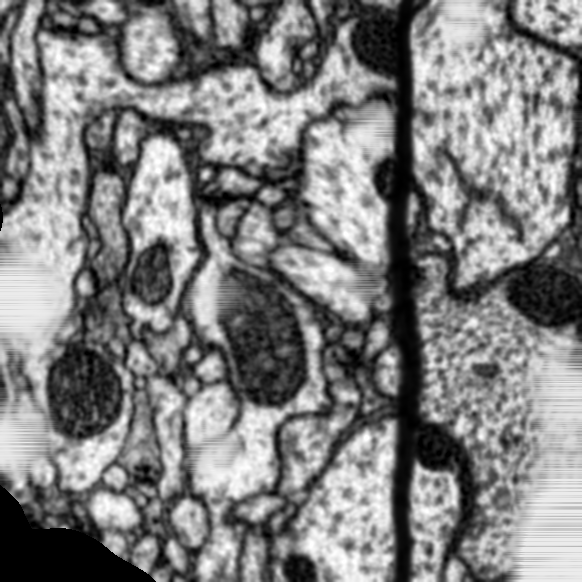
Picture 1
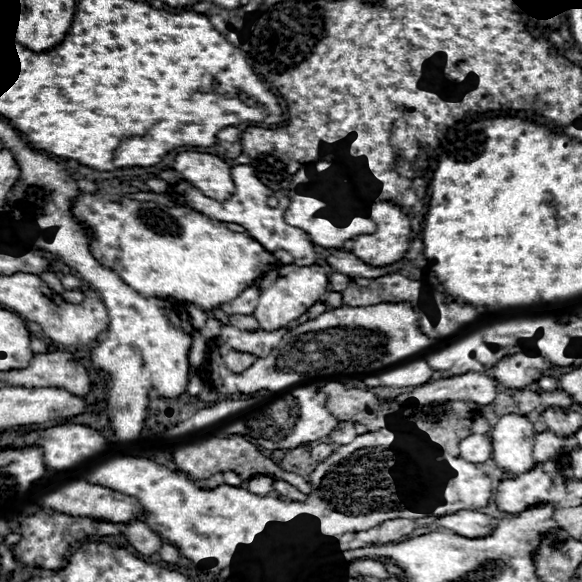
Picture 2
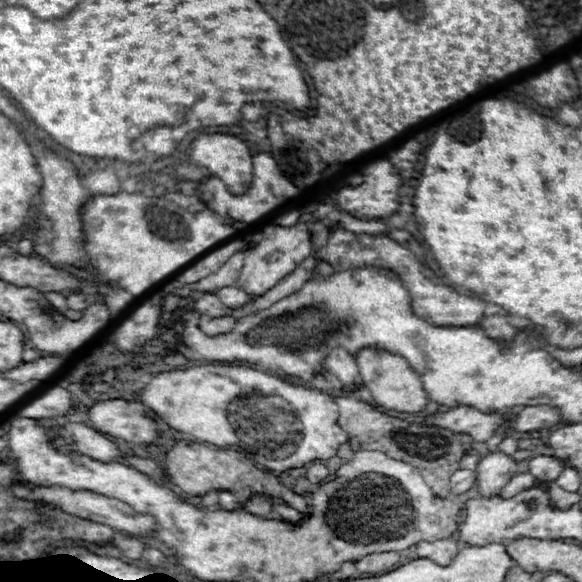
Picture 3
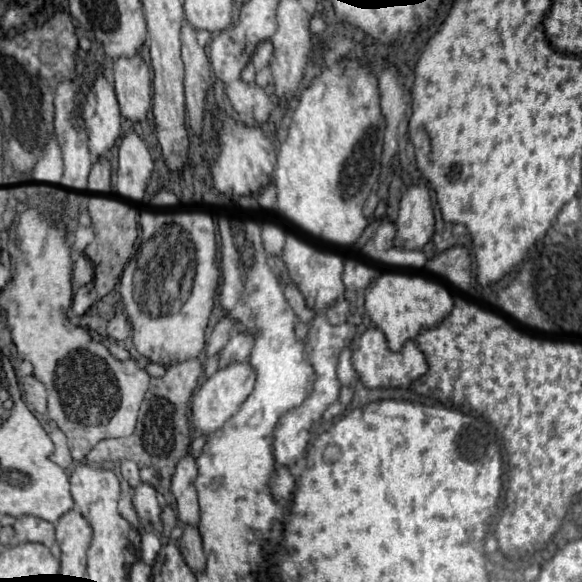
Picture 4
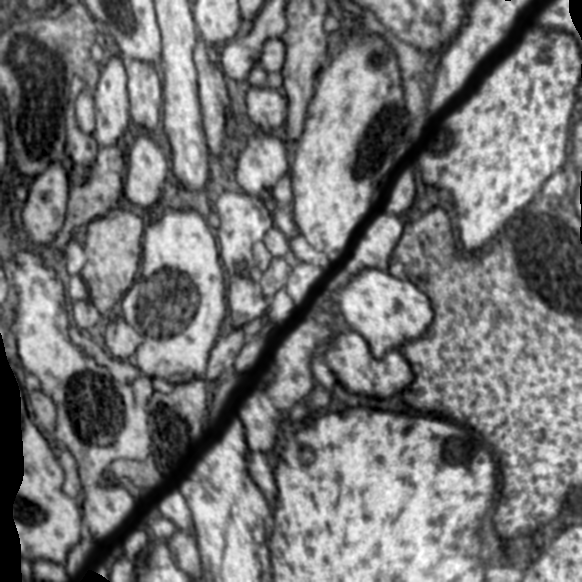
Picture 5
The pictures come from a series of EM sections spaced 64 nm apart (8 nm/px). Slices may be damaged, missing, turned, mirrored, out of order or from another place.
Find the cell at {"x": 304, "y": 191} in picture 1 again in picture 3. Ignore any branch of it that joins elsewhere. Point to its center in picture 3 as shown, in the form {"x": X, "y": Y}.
{"x": 161, "y": 255}

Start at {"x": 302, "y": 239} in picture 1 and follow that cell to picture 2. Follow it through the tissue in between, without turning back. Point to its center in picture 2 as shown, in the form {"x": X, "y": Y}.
{"x": 246, "y": 303}

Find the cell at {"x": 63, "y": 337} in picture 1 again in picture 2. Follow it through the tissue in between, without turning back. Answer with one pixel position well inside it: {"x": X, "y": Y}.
{"x": 286, "y": 489}

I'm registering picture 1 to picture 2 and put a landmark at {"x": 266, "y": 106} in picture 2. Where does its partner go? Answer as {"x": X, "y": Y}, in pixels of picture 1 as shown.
{"x": 475, "y": 275}

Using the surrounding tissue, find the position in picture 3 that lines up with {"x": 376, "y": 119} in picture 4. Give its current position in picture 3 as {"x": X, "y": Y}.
{"x": 115, "y": 194}

